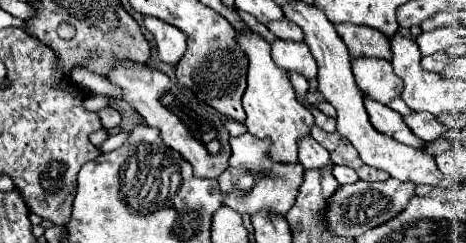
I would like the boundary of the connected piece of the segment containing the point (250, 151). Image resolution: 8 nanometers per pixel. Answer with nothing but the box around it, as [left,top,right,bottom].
[217,132,303,216]

